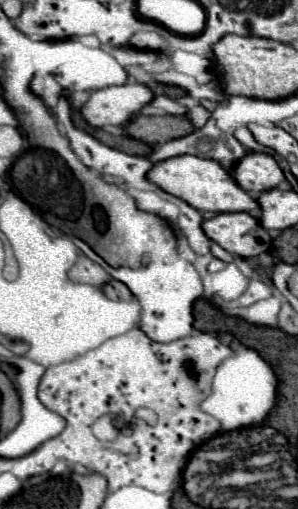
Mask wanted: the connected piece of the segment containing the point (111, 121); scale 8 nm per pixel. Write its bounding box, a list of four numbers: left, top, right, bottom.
[82,83,154,127]

